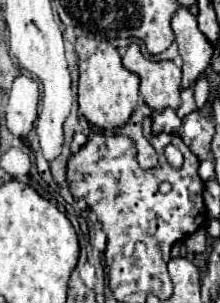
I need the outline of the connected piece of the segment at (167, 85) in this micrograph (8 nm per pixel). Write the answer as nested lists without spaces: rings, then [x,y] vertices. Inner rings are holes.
[[[131,44],[123,56],[123,68],[135,72],[141,78],[141,98],[153,112],[179,108],[181,68],[175,66],[171,60],[147,60],[141,54],[139,46]]]

